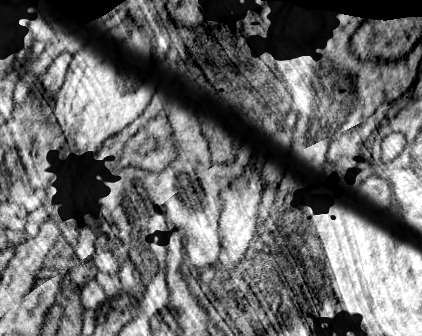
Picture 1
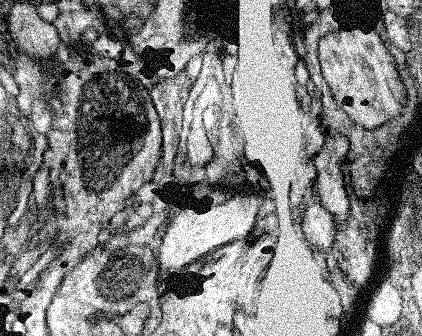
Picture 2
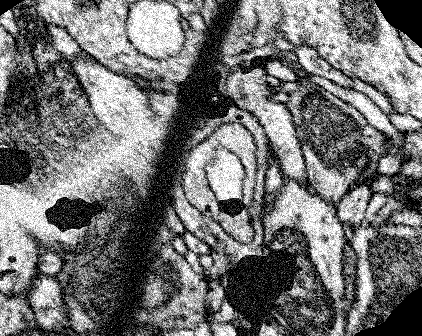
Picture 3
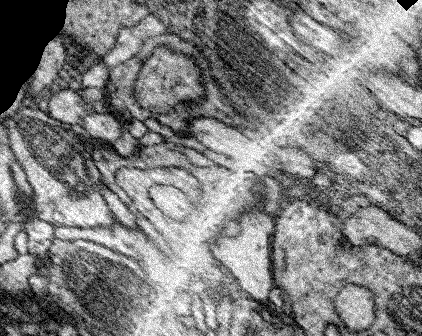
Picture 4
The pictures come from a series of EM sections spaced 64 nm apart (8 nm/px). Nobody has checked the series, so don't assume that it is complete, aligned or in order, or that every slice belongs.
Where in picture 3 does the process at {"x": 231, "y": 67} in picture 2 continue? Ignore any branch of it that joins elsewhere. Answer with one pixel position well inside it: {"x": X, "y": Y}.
{"x": 220, "y": 263}

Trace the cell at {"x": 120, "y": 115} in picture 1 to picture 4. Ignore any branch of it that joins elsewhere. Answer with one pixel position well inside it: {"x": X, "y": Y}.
{"x": 58, "y": 157}

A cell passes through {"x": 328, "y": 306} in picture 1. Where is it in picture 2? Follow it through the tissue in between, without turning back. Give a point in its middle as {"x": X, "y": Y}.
{"x": 384, "y": 303}

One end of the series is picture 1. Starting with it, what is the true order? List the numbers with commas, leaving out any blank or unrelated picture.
1, 3, 4, 2

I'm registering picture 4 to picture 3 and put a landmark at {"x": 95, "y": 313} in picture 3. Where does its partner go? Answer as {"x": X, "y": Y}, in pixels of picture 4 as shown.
{"x": 261, "y": 31}

